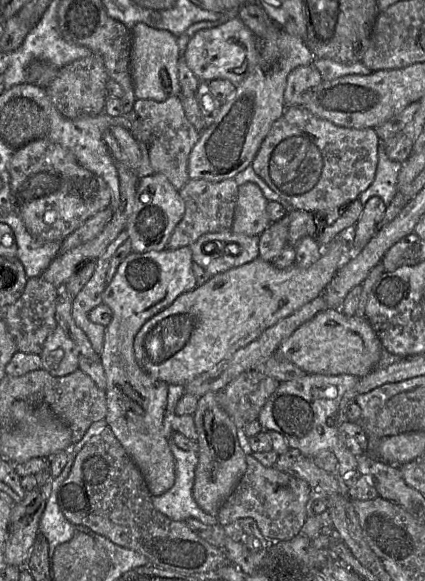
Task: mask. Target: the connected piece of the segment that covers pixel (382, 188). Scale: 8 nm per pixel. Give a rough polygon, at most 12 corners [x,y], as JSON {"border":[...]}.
{"border":[[380,142],[375,177],[358,196],[365,205],[377,196],[388,206],[397,193],[402,163]]}

